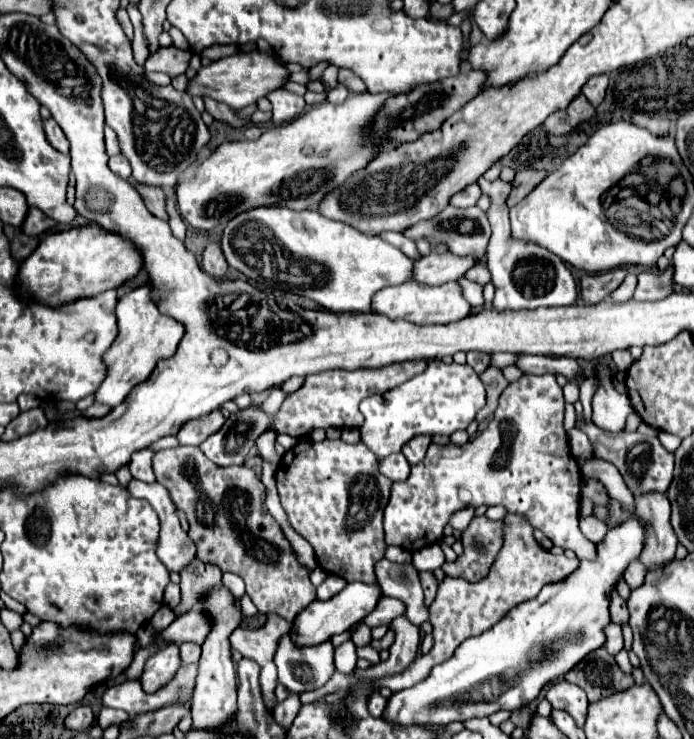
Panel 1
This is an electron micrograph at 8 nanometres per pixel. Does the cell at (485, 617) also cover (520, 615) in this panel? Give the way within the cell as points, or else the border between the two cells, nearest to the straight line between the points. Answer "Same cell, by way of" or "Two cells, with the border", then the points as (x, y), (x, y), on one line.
Two cells, with the border (450, 659), (456, 652), (456, 649), (466, 639), (485, 633), (516, 605), (537, 597), (542, 587), (562, 580)

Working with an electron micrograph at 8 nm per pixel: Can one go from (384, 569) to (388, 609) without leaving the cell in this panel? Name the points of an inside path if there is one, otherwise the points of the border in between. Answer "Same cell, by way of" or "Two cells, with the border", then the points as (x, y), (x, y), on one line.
Two cells, with the border (383, 596), (390, 596), (393, 598), (401, 599), (406, 604), (405, 614)

